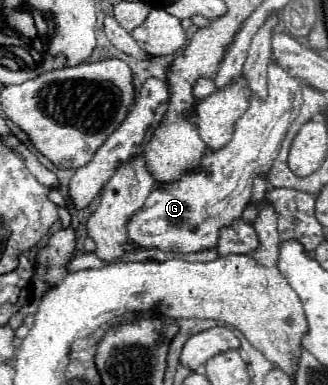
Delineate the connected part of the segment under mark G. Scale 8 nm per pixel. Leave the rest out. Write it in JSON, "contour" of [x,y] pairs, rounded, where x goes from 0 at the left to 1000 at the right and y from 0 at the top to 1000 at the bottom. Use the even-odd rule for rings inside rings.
{"contour":[[[845,161],[820,166],[820,249],[814,260],[765,255],[753,291],[723,312],[710,358],[662,395],[631,395],[613,436],[558,447],[534,473],[491,478],[448,514],[442,535],[405,556],[387,582],[393,618],[424,644],[607,655],[662,639],[674,587],[698,587],[735,566],[765,525],[771,462],[808,457],[851,400],[875,332],[905,306],[918,275],[918,213],[881,197]]]}

